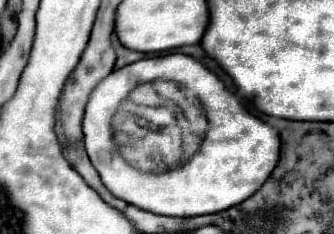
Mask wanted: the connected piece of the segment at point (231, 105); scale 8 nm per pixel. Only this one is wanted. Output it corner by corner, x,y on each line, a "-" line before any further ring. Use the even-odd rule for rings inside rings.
181,53
141,59
111,71
89,95
83,115
83,135
85,151
95,171
99,173
105,189
113,193
113,197
123,199
143,211
169,217
209,215
239,205
241,201
245,201
245,197
253,195
253,191
257,191
261,183
265,183
265,177
269,177
273,165
277,165
281,147
279,133
271,125
251,115
241,105
241,101
233,93
229,93
225,85
217,79
217,75
213,75
205,65
-
151,81
173,81
185,89
191,89
199,97
209,123
205,139
201,141
199,149
189,157
189,161
165,173
145,173
131,167
119,155
111,131
111,119
119,103
127,99
127,95
135,87

